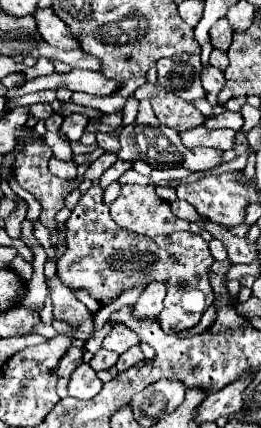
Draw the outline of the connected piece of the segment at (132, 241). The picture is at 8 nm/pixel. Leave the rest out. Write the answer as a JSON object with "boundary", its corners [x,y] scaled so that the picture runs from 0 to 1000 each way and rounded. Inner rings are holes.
{"boundary":[[[349,435],[257,514],[257,584],[218,612],[218,645],[272,682],[333,678],[349,696],[387,710],[456,696],[479,678],[556,673],[571,659],[640,659],[640,692],[605,750],[632,780],[670,780],[701,766],[747,762],[808,715],[816,687],[793,650],[808,612],[824,612],[824,603],[808,598],[801,565],[724,537],[563,556],[456,533],[433,519],[418,486],[395,477],[395,444]],[[540,589],[579,589],[586,598],[510,598]],[[448,598],[494,612],[494,621],[433,621]]]}

